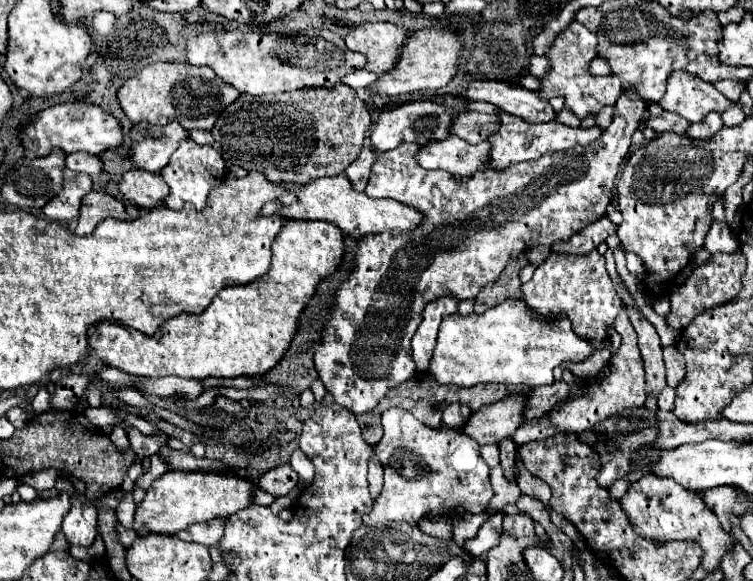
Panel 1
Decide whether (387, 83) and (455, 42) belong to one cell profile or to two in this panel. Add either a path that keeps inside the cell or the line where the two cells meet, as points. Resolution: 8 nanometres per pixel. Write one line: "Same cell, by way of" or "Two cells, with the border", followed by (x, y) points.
Same cell, by way of (412, 84), (439, 57)

